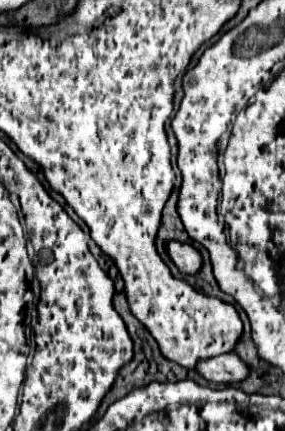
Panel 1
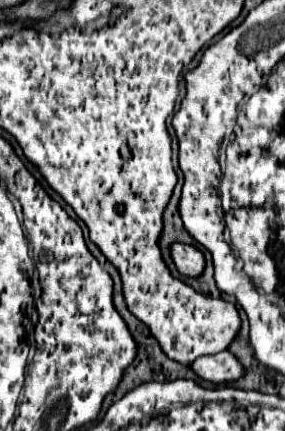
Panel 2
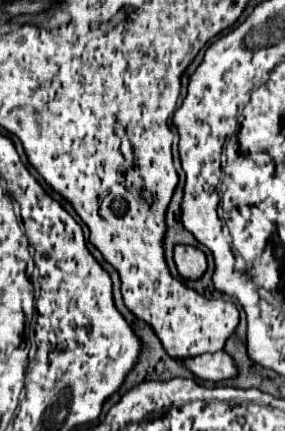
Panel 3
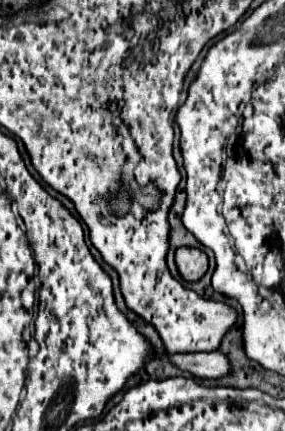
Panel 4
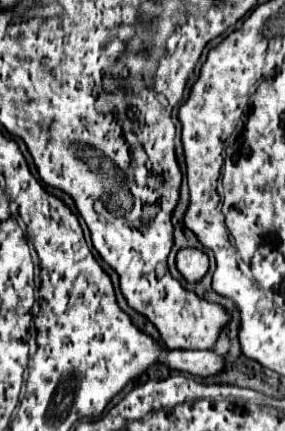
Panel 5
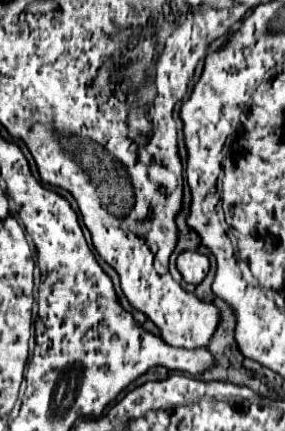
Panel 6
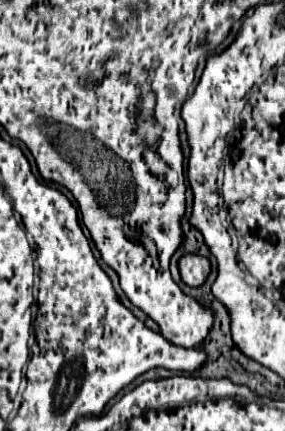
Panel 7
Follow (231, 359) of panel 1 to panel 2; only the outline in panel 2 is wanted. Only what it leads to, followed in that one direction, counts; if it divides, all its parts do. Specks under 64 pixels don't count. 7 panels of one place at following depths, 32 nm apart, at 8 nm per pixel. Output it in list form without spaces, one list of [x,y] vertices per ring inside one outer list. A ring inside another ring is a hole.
[[[220,352],[216,356],[202,356],[192,364],[192,370],[210,382],[234,382],[244,376],[244,366],[236,360],[232,352]]]

